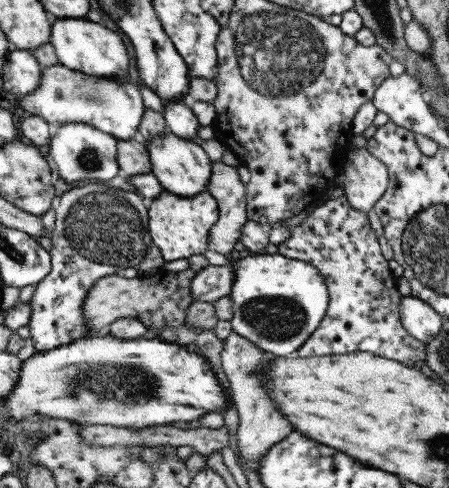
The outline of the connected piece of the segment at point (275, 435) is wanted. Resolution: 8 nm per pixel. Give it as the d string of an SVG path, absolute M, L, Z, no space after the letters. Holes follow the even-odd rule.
M230 333L222 342L220 367L228 379L232 403L239 418L235 438L240 458L242 458L240 466L242 468L246 466L252 472L256 472L258 462L268 452L268 448L292 432L286 418L282 414L278 414L278 410L272 408L272 402L266 398L264 390L258 384L258 376L254 376L256 372L266 372L270 359L274 359L274 357L276 356L256 348L252 342L235 333ZM250 372L254 372L254 374L250 374Z

